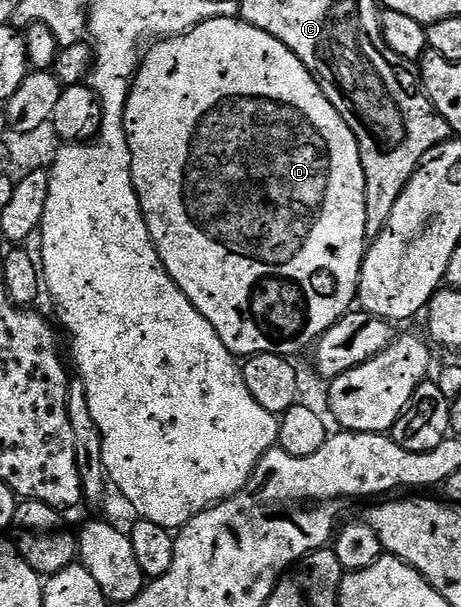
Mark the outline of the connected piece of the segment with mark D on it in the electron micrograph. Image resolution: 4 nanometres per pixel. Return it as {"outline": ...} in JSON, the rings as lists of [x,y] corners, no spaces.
{"outline":[[[240,18],[206,20],[202,24],[198,24],[193,30],[187,30],[184,34],[174,38],[157,41],[153,46],[156,47],[149,54],[147,51],[141,57],[139,67],[129,85],[128,99],[124,109],[124,131],[128,137],[128,147],[130,148],[132,183],[136,189],[136,195],[146,220],[146,228],[150,232],[154,248],[158,252],[166,272],[174,280],[174,284],[178,284],[178,288],[188,297],[190,304],[194,304],[194,308],[198,308],[198,312],[202,312],[202,316],[206,316],[206,320],[210,320],[210,324],[214,324],[214,332],[218,332],[222,344],[226,344],[226,348],[230,353],[244,360],[251,358],[254,354],[283,354],[285,356],[300,354],[307,346],[309,349],[316,343],[339,318],[343,318],[345,314],[349,313],[358,298],[360,269],[364,263],[366,243],[369,241],[366,232],[366,196],[364,195],[366,192],[366,176],[362,168],[362,156],[358,152],[358,140],[354,136],[354,132],[350,132],[346,120],[342,120],[342,116],[336,111],[334,104],[330,104],[330,100],[326,100],[322,88],[317,84],[313,74],[304,67],[302,60],[298,60],[298,56],[294,56],[294,52],[290,52],[290,48],[286,48],[286,44],[282,44],[274,36],[262,32],[262,28],[254,28],[254,24],[245,22]]]}

